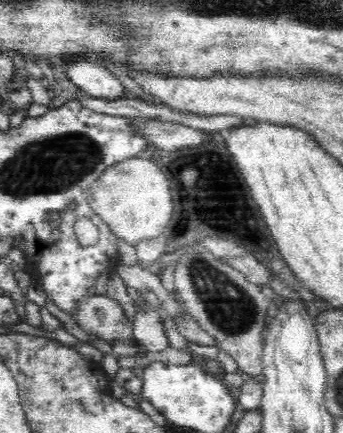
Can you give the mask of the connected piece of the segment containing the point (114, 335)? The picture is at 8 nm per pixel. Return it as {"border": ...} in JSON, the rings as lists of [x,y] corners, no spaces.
{"border":[[[88,294],[74,300],[74,308],[67,312],[89,336],[112,342],[129,342],[136,346],[134,323],[118,301],[104,295]]]}

